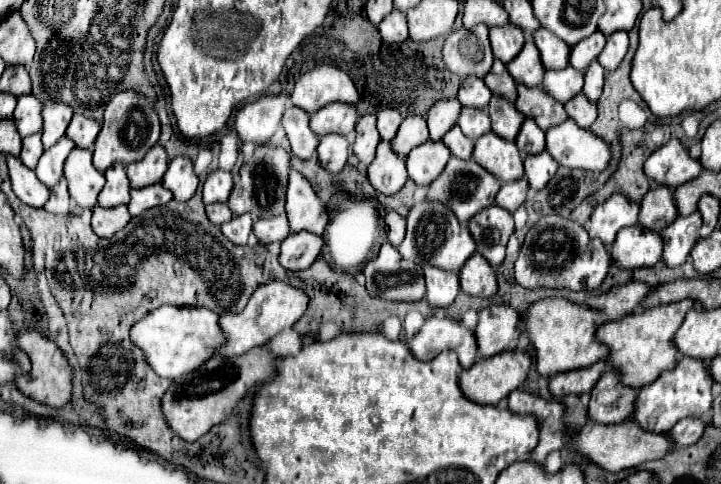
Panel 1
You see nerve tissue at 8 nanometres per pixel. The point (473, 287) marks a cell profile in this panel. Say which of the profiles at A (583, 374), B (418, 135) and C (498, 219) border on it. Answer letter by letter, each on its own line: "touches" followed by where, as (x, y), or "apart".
A: apart
B: apart
C: touches (485, 259)

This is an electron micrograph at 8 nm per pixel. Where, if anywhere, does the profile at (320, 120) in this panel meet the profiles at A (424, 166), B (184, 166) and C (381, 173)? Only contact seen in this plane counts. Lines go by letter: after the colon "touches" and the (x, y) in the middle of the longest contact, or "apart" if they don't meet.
A: apart
B: apart
C: apart

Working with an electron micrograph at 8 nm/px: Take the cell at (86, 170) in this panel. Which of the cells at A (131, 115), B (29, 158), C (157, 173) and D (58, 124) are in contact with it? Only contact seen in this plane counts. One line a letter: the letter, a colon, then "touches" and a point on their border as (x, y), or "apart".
A: touches (93, 165)
B: apart
C: apart
D: apart

